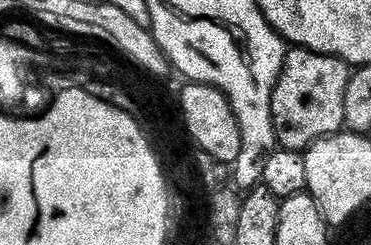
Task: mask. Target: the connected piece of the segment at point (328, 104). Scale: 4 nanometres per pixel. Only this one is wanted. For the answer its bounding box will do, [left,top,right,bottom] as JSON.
[270,47,351,150]

